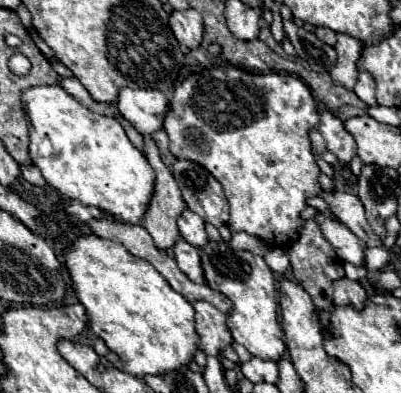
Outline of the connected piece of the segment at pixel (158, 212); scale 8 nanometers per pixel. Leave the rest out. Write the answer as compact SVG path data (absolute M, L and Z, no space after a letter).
M143 134L143 142L145 142L145 144L143 144L145 158L147 158L147 162L151 164L151 168L155 170L155 174L157 174L155 192L153 192L151 202L149 202L149 208L147 208L147 212L145 212L143 228L153 236L153 242L155 242L157 248L167 250L167 248L171 248L171 246L179 240L179 230L177 230L175 220L177 220L177 216L185 210L185 202L183 202L183 198L181 198L181 190L179 190L179 186L177 186L177 182L175 182L171 170L163 164L163 160L161 160L161 156L159 156L159 148L157 148L155 140L151 138L151 134Z

